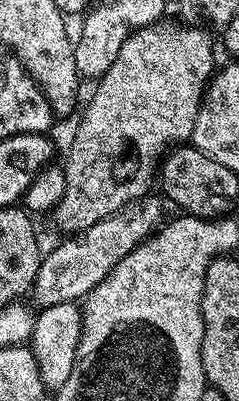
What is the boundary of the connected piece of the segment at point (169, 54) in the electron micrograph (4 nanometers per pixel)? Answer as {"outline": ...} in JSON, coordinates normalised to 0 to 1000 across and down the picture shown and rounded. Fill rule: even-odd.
{"outline":[[[636,52],[615,62],[586,62],[556,75],[548,87],[527,92],[527,112],[510,112],[510,122],[494,132],[477,162],[460,162],[460,172],[444,172],[444,182],[397,209],[402,229],[385,237],[385,249],[368,257],[368,269],[351,277],[351,289],[335,297],[335,309],[318,317],[318,339],[301,347],[301,359],[285,367],[285,389],[259,397],[268,419],[268,439],[276,441],[276,471],[268,489],[213,519],[209,539],[255,566],[259,574],[285,576],[268,581],[314,581],[356,576],[377,561],[393,561],[410,551],[427,551],[444,539],[502,526],[531,506],[565,506],[623,484],[640,474],[644,449],[661,436],[661,419],[674,414],[678,399],[724,372],[782,359],[803,342],[812,322],[812,302],[828,292],[828,272],[837,252],[854,244],[854,229],[895,185],[895,165],[887,167],[887,97],[837,67],[766,67],[753,57],[686,57],[690,52]]]}

